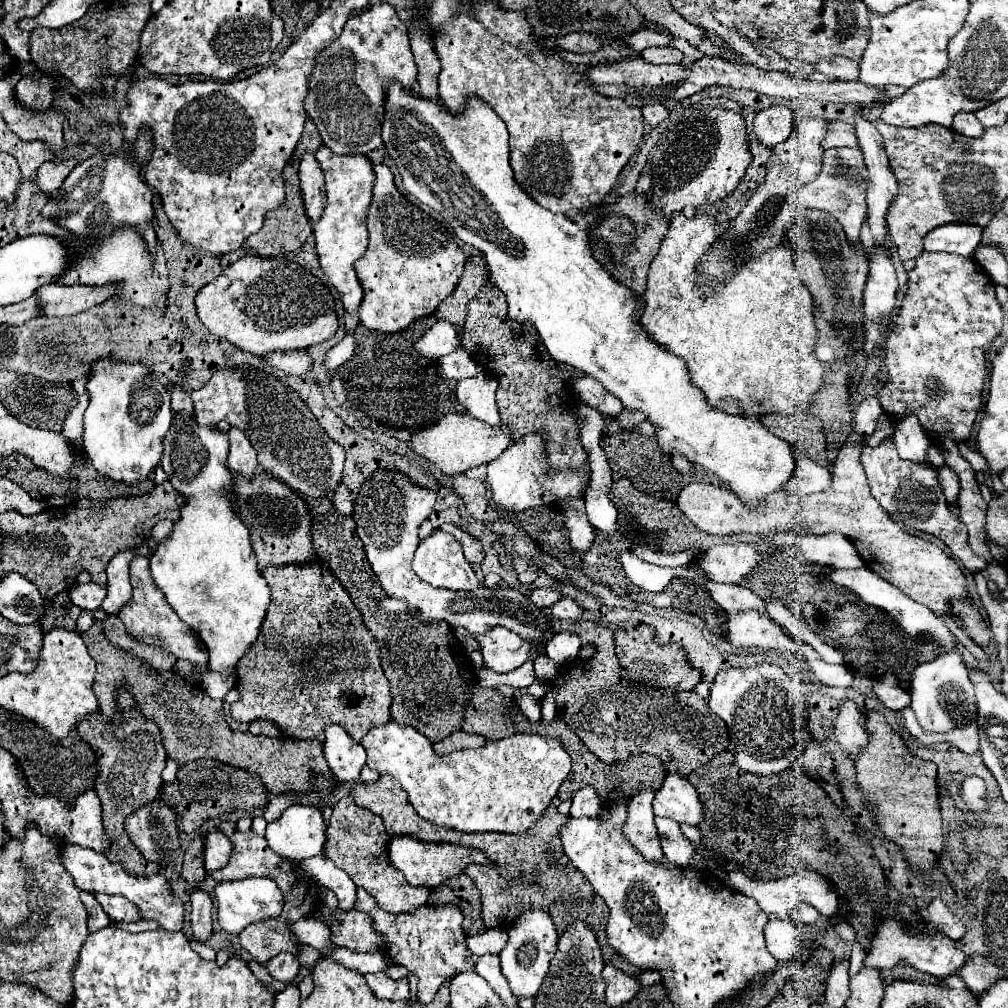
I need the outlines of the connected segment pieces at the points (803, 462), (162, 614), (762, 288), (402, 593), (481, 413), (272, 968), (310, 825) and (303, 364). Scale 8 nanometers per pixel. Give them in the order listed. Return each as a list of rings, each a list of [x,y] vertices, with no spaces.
[[[794,448],[794,458],[796,458],[796,468],[792,478],[784,484],[786,494],[794,494],[798,498],[808,496],[818,490],[810,490],[810,486],[830,486],[830,472],[824,466],[818,466],[808,458],[804,450]]]
[[[136,556],[132,558],[130,562],[130,582],[132,582],[132,590],[134,590],[134,596],[132,596],[132,602],[126,604],[118,618],[126,624],[128,632],[136,638],[136,640],[142,640],[146,644],[154,644],[154,646],[160,646],[162,650],[174,654],[176,658],[184,658],[184,660],[190,660],[192,664],[196,664],[200,670],[198,674],[190,676],[188,680],[190,682],[198,682],[200,680],[200,674],[206,672],[206,662],[208,662],[208,652],[204,648],[204,644],[200,642],[198,634],[194,634],[194,630],[190,630],[190,626],[186,626],[178,614],[174,614],[172,606],[166,604],[166,598],[162,598],[160,590],[154,586],[154,582],[150,582],[150,570],[148,570],[148,558],[142,558],[142,556]]]
[[[678,214],[670,220],[668,232],[662,238],[658,254],[648,270],[648,288],[644,294],[646,308],[642,314],[642,326],[652,342],[660,344],[662,348],[670,350],[686,362],[690,380],[706,394],[710,402],[720,402],[730,394],[744,402],[744,408],[750,414],[762,414],[744,416],[757,417],[759,420],[762,416],[763,425],[764,422],[776,422],[776,418],[790,416],[781,414],[806,412],[812,396],[822,386],[824,374],[822,364],[812,354],[816,326],[812,314],[814,304],[808,286],[802,284],[802,278],[792,262],[792,254],[784,246],[778,246],[774,250],[768,250],[754,262],[748,262],[734,278],[730,278],[730,282],[726,282],[722,288],[716,288],[716,292],[704,294],[710,288],[698,288],[694,266],[698,258],[706,254],[710,244],[718,238],[722,228],[724,226],[708,214],[696,214],[694,218]]]
[[[378,468],[362,486],[354,500],[352,518],[356,522],[356,532],[364,542],[368,560],[374,574],[378,576],[384,592],[392,598],[404,600],[412,610],[420,610],[420,620],[434,622],[444,620],[450,626],[464,626],[470,634],[486,634],[494,626],[506,626],[520,638],[532,644],[534,656],[544,654],[546,640],[544,632],[550,630],[550,618],[546,610],[532,604],[516,588],[478,588],[474,592],[454,592],[444,588],[434,588],[414,574],[410,568],[414,550],[420,542],[418,528],[430,516],[436,494],[428,488],[418,486],[398,468]]]
[[[480,372],[474,378],[466,378],[458,382],[456,396],[458,402],[464,404],[470,416],[476,416],[478,420],[486,420],[488,424],[498,424],[500,414],[494,402],[496,388],[498,388],[498,380],[488,378],[484,372]]]
[[[278,954],[276,958],[272,958],[266,964],[270,976],[274,980],[282,980],[282,982],[290,982],[296,978],[296,974],[300,972],[300,962],[298,958],[294,958],[292,954]]]
[[[294,804],[294,806],[288,806],[274,822],[268,824],[266,840],[268,840],[268,846],[276,854],[280,854],[288,860],[294,860],[294,862],[302,862],[304,858],[312,858],[312,856],[320,854],[320,850],[324,846],[324,838],[326,838],[324,832],[326,832],[326,824],[324,824],[320,806]]]
[[[304,350],[266,354],[264,358],[272,364],[272,368],[278,368],[286,374],[306,374],[306,372],[312,370],[312,358]]]

